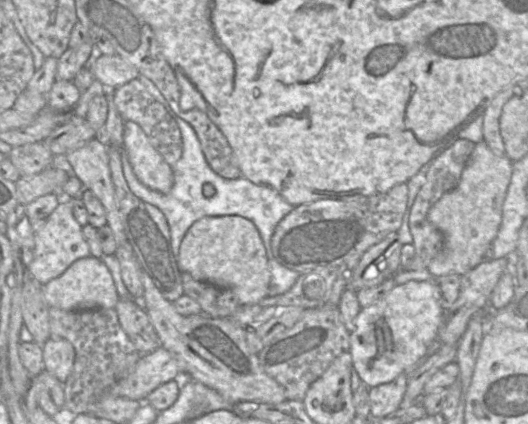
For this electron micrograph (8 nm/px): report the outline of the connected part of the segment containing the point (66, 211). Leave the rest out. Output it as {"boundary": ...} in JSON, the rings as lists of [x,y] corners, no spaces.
{"boundary":[[[80,194],[78,197],[62,197],[60,204],[34,234],[33,258],[29,264],[29,273],[42,285],[60,276],[76,260],[90,256],[82,226],[73,215],[74,198],[80,199]]]}

